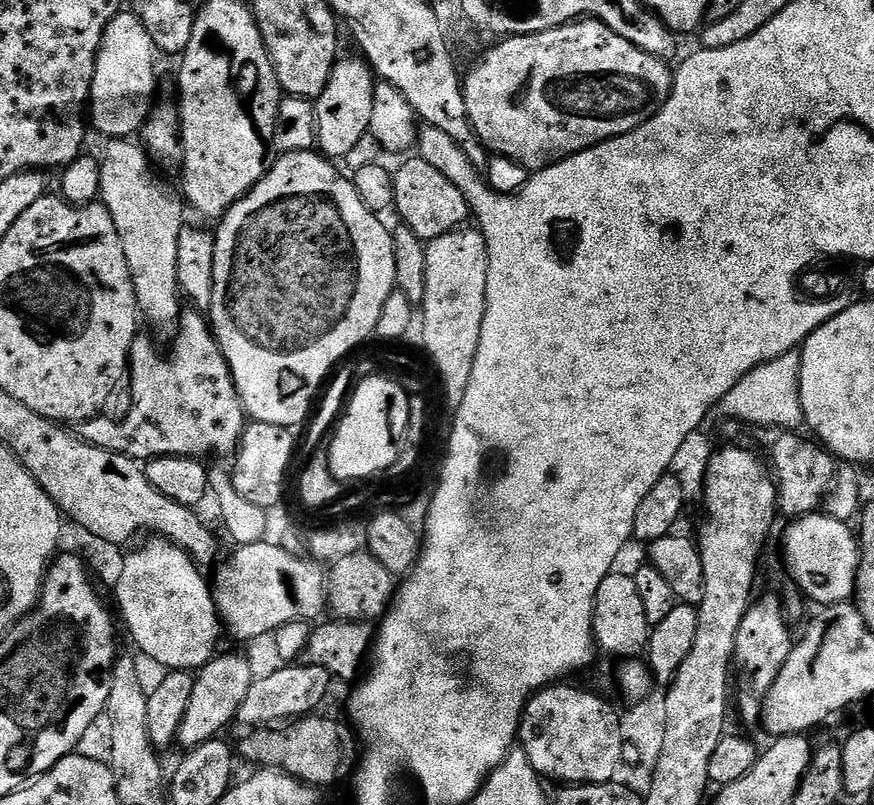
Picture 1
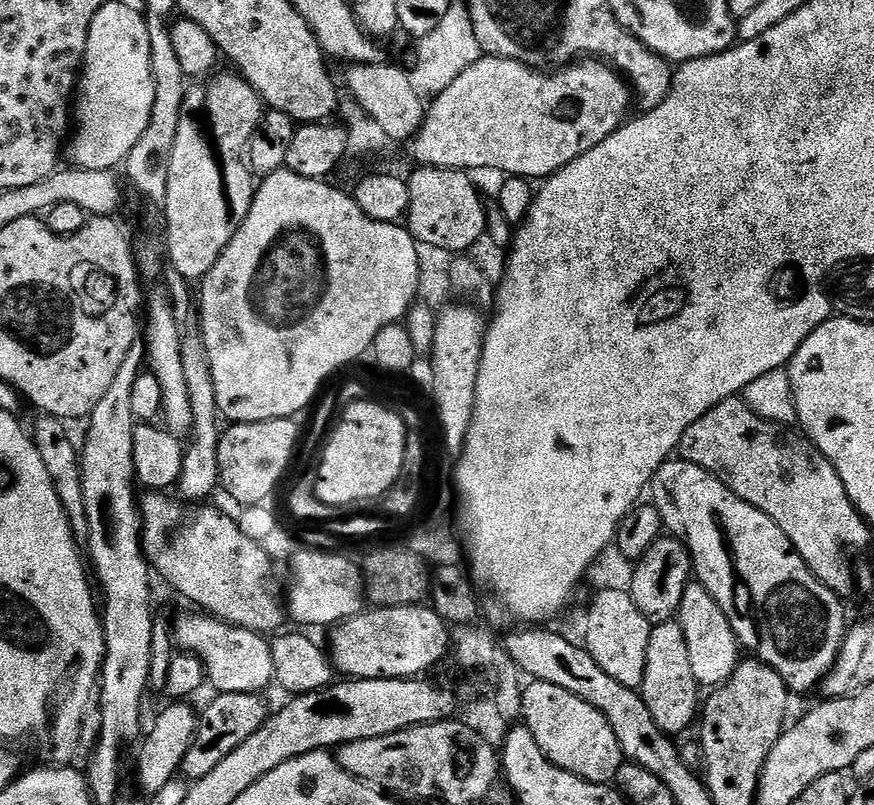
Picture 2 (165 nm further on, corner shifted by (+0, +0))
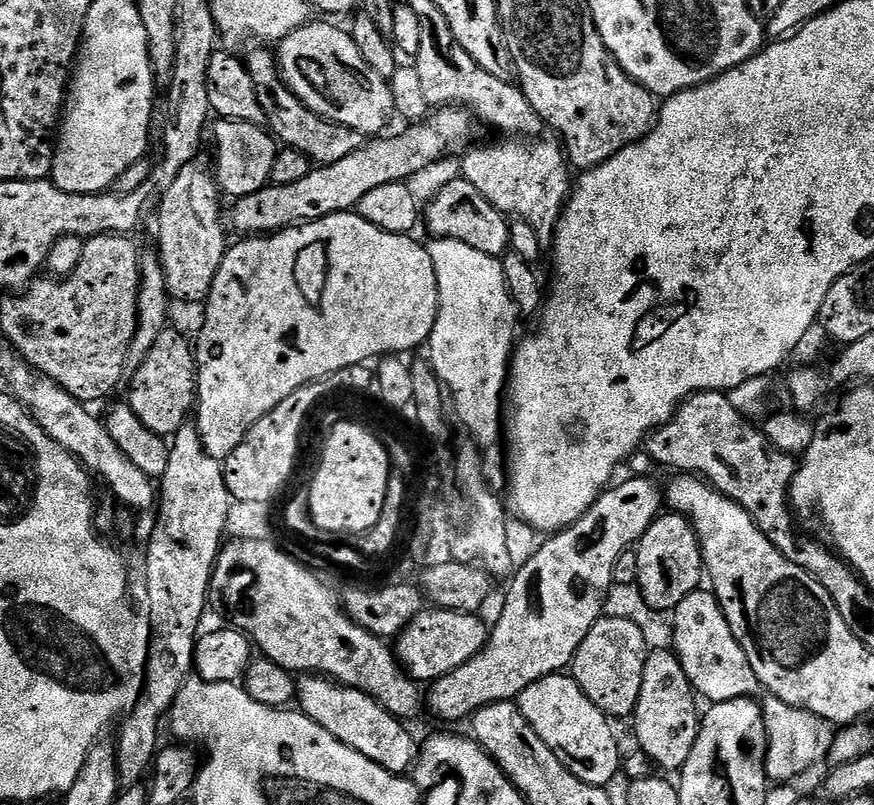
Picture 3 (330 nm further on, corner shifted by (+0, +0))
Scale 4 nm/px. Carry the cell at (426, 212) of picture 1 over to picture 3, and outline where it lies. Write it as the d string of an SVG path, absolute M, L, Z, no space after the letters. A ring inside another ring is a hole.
M463 178L444 184L436 192L436 197L423 209L422 220L428 223L429 237L437 240L457 240L466 242L466 246L474 246L474 250L482 250L482 254L500 258L509 251L508 226L509 217L498 211L470 182Z

